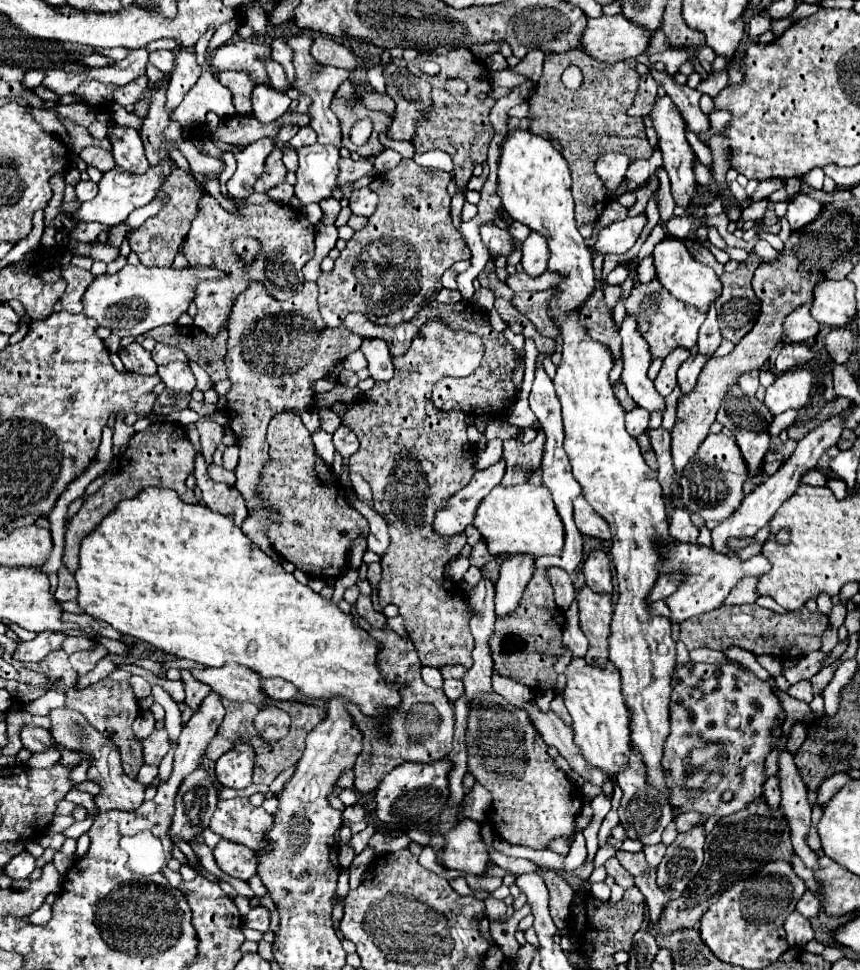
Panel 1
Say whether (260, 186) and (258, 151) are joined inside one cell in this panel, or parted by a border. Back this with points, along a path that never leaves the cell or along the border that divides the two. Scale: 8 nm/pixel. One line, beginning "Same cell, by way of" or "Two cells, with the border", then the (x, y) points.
Two cells, with the border (254, 192), (253, 186), (261, 177), (269, 154), (272, 154), (273, 150), (280, 147)

